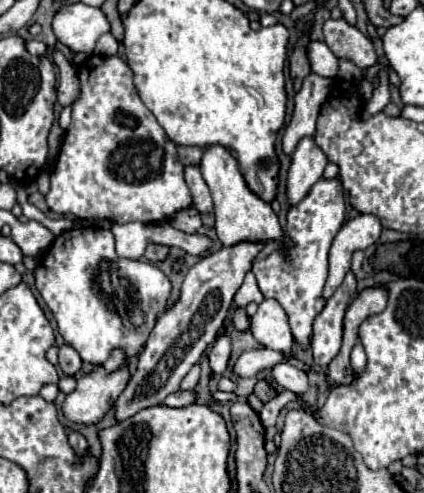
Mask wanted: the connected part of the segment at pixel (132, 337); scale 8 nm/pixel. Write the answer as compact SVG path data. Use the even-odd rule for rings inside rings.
M72 228L56 236L52 246L46 250L44 258L34 268L34 278L36 278L36 288L42 294L46 306L52 310L58 322L58 330L66 340L66 344L70 344L84 362L90 362L94 366L102 364L110 356L110 350L114 348L122 348L128 358L138 354L150 330L154 328L156 318L166 310L166 300L170 296L170 280L160 268L156 268L150 262L116 256L114 236L110 234L108 228L102 228L102 230ZM120 308L126 312L126 318L128 318L126 322L130 324L124 324L120 316Z

